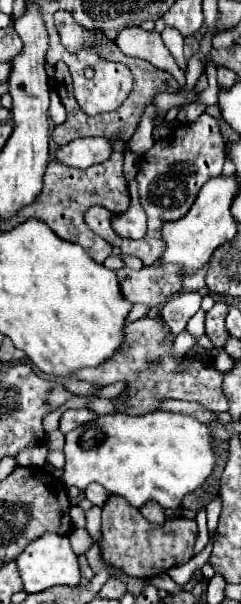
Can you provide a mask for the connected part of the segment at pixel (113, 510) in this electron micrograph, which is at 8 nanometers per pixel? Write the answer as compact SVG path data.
M109 496L103 506L101 520L101 558L107 564L123 568L133 578L153 578L177 564L189 562L193 554L193 544L197 538L197 522L187 518L171 518L169 528L147 522L141 512L129 506L121 496Z

